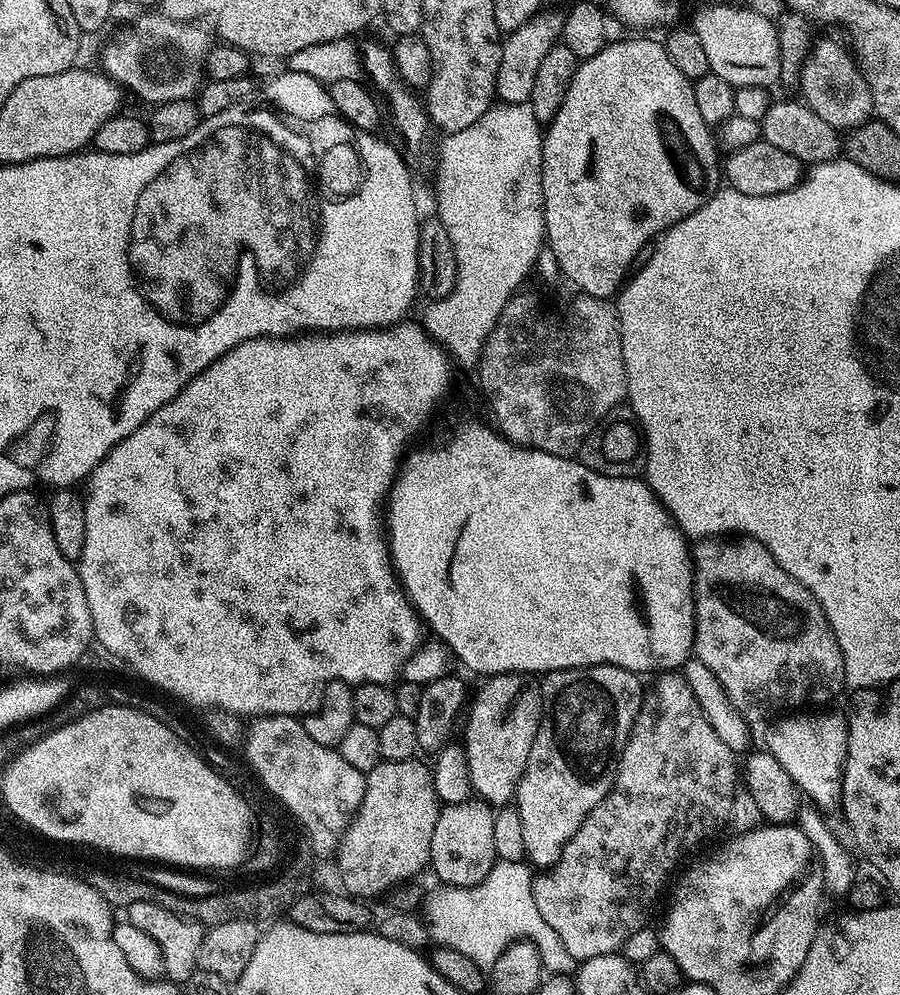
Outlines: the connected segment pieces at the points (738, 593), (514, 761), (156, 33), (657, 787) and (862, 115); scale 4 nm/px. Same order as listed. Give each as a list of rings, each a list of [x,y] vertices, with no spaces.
[[[745,535],[739,538],[700,538],[691,545],[690,559],[692,562],[692,604],[696,608],[696,633],[692,639],[695,659],[701,660],[713,672],[714,678],[722,682],[722,690],[726,690],[726,698],[730,698],[734,710],[742,714],[742,718],[749,726],[757,726],[756,724],[760,723],[763,725],[781,714],[807,709],[804,708],[807,704],[824,704],[827,700],[834,699],[840,691],[845,691],[844,655],[818,598],[814,598],[814,594],[810,594],[810,590],[806,590],[802,582],[786,574],[786,570],[782,570],[774,554],[770,554],[770,550],[766,550],[766,546],[762,546],[760,540]]]
[[[501,672],[489,675],[485,680],[488,681],[481,686],[476,701],[474,696],[467,709],[468,725],[464,728],[462,747],[468,759],[473,793],[489,806],[504,806],[515,797],[516,787],[520,785],[520,779],[524,777],[530,750],[538,734],[540,717],[544,715],[544,701],[540,699],[540,685],[531,675]]]
[[[159,10],[149,11],[147,16],[148,20],[114,33],[105,42],[100,52],[103,71],[121,89],[129,88],[148,106],[195,97],[205,83],[214,40],[208,37],[206,29],[199,28],[199,23],[175,20]]]
[[[664,670],[656,678],[652,688],[650,684],[644,693],[644,701],[640,704],[640,713],[634,722],[630,738],[626,742],[626,750],[620,759],[620,770],[616,775],[616,784],[610,790],[610,794],[591,812],[574,838],[564,847],[559,863],[547,874],[537,875],[532,882],[532,889],[542,918],[546,918],[546,922],[553,928],[554,934],[558,934],[558,938],[562,938],[562,946],[566,946],[566,950],[570,950],[570,954],[574,954],[577,962],[619,953],[623,949],[626,938],[630,938],[630,934],[634,934],[634,930],[645,927],[644,912],[650,911],[652,903],[659,898],[660,891],[663,890],[664,883],[668,880],[668,875],[676,868],[676,863],[691,848],[698,847],[707,836],[714,835],[724,823],[727,825],[732,815],[732,803],[738,791],[737,757],[726,746],[726,742],[722,742],[722,738],[718,738],[718,734],[714,734],[714,726],[710,726],[710,722],[706,722],[706,718],[694,698],[694,690],[690,690],[686,678],[679,671]]]
[[[817,39],[807,49],[808,57],[798,68],[800,76],[800,92],[803,103],[807,104],[822,122],[826,122],[837,130],[856,128],[865,124],[873,115],[872,90],[868,85],[868,79],[860,69],[857,57],[853,55],[844,44],[836,40]]]

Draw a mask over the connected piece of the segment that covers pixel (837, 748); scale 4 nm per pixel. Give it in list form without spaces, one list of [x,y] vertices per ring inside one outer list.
[[[788,714],[783,718],[767,725],[768,733],[765,734],[766,751],[774,754],[778,762],[782,762],[782,768],[786,774],[796,783],[797,789],[805,797],[808,796],[813,805],[821,810],[836,808],[840,803],[842,794],[842,778],[844,777],[844,759],[846,758],[846,746],[848,745],[848,721],[841,716],[804,716],[808,714]]]

